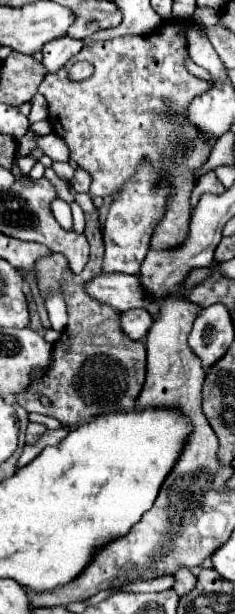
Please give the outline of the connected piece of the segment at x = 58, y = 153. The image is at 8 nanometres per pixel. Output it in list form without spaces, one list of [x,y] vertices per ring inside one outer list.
[[[53,132],[47,134],[47,136],[41,136],[37,138],[39,142],[39,148],[51,158],[51,160],[57,160],[57,162],[67,162],[69,160],[69,150],[67,150],[67,144],[55,136]]]

